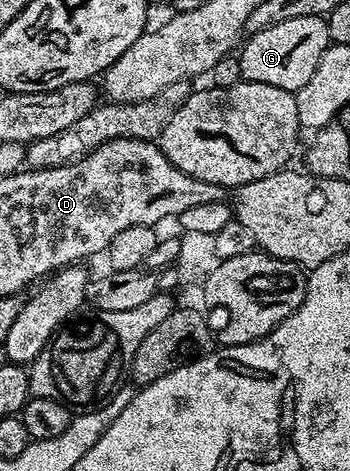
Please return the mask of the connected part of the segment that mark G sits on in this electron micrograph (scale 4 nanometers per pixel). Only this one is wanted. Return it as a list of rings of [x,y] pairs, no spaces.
[[[323,17],[285,19],[285,23],[273,23],[273,27],[252,33],[242,42],[243,50],[241,45],[237,53],[241,75],[244,81],[265,83],[296,94],[305,83],[309,83],[313,71],[317,71],[317,63],[321,63],[321,55],[330,44],[328,22]]]

